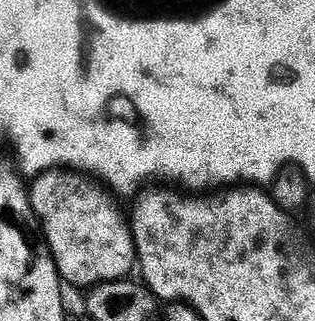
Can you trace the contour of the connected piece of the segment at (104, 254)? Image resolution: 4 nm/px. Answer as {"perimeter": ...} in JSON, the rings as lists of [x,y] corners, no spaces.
{"perimeter":[[[57,168],[35,175],[30,182],[30,193],[32,210],[42,227],[44,241],[48,243],[48,249],[56,261],[56,271],[67,285],[69,282],[72,286],[91,288],[99,286],[102,282],[117,283],[129,277],[128,273],[137,265],[132,228],[125,211],[124,214],[120,211],[119,204],[111,198],[113,195],[99,181],[68,168]]]}

